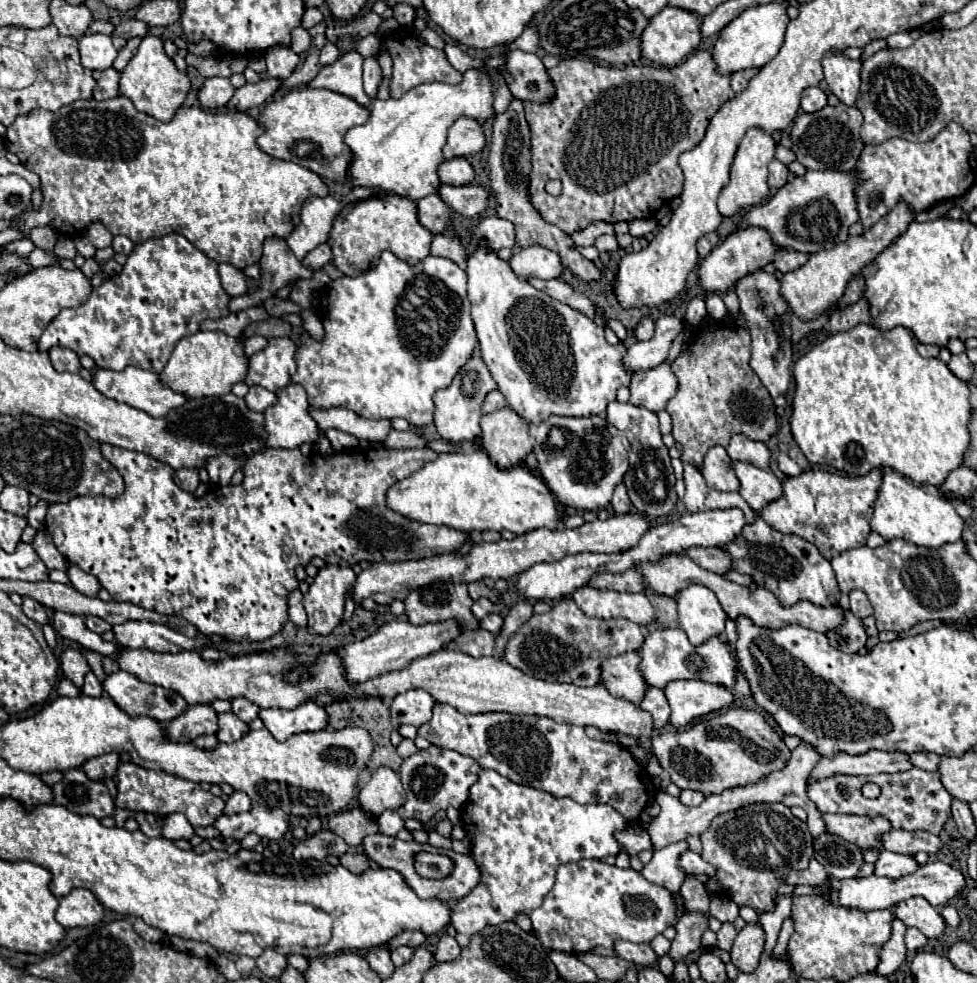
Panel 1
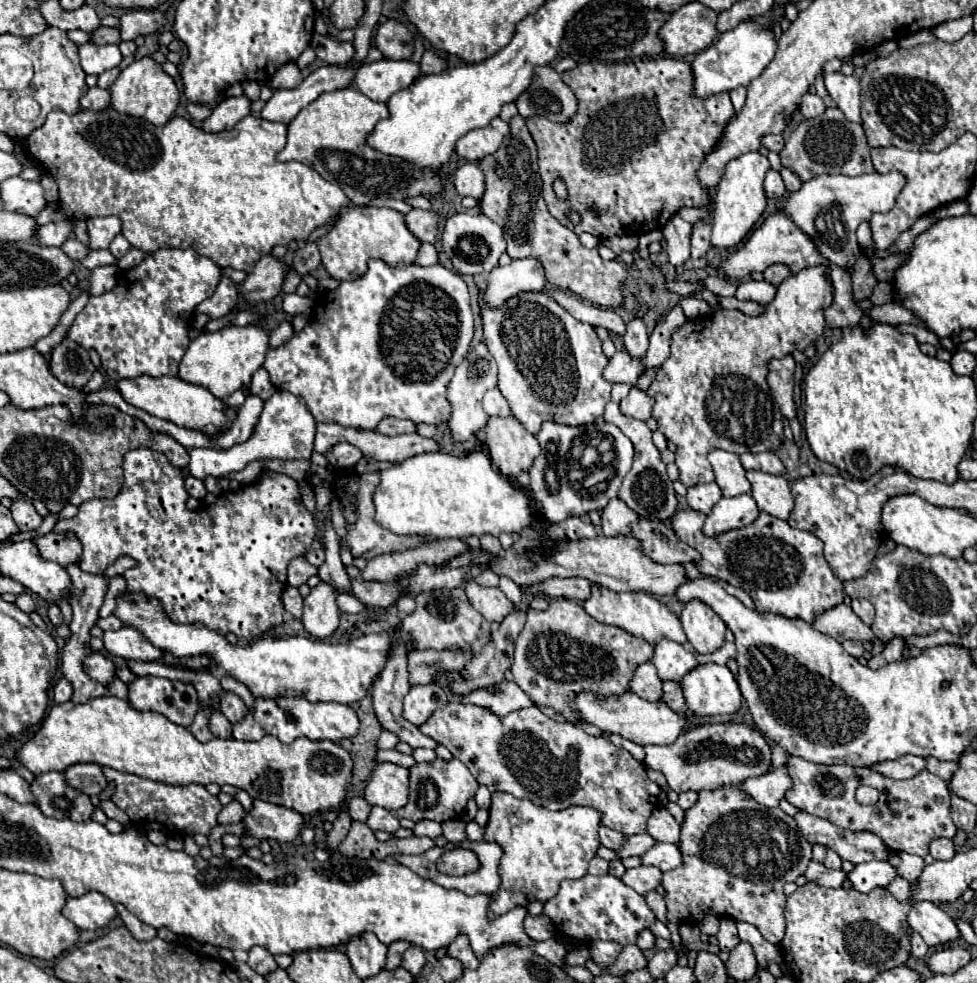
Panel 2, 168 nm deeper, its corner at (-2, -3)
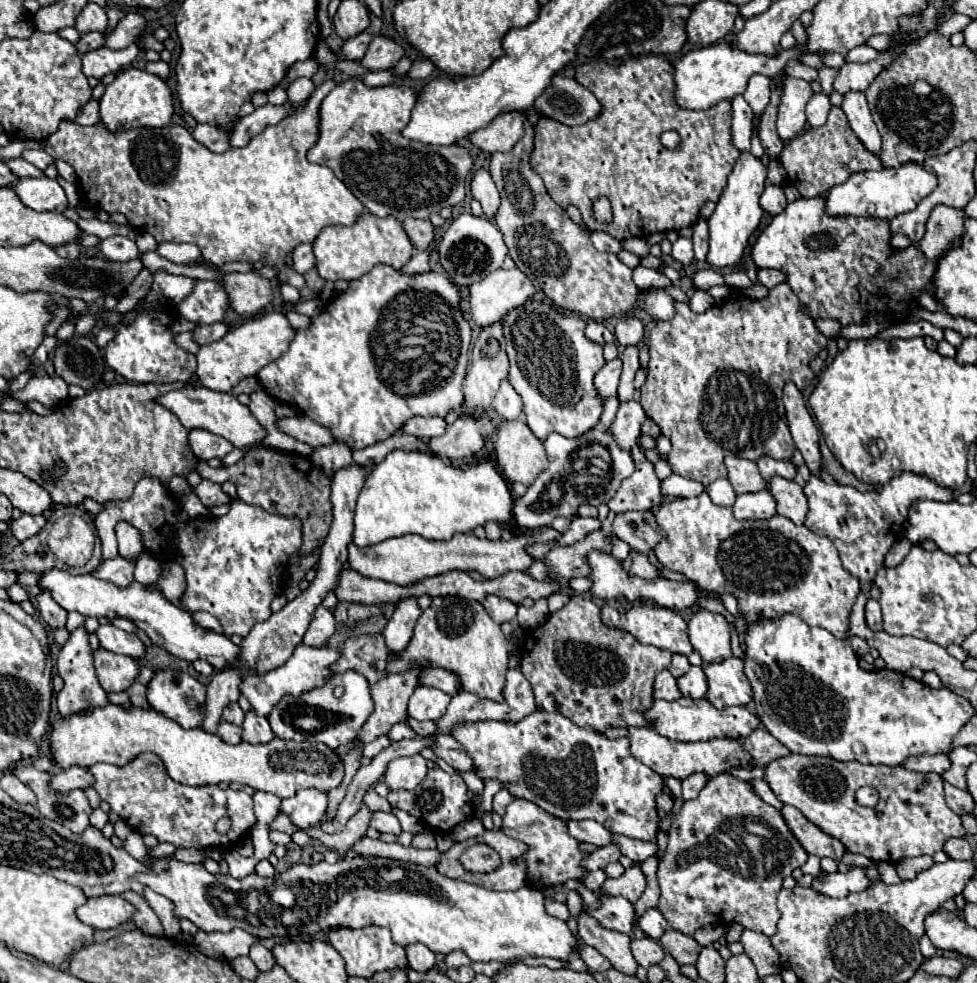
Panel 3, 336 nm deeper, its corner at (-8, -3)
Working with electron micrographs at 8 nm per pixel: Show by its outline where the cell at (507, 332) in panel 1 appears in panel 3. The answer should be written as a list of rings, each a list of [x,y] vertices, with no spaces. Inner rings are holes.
[[[527,301],[525,305],[509,311],[503,317],[501,325],[503,325],[503,339],[505,339],[509,363],[511,363],[509,383],[523,399],[523,413],[535,437],[543,441],[551,431],[565,437],[579,437],[587,433],[591,427],[595,427],[599,423],[605,403],[599,391],[595,389],[593,377],[605,365],[605,359],[603,359],[603,345],[587,339],[585,319],[577,313],[561,313],[547,301]]]

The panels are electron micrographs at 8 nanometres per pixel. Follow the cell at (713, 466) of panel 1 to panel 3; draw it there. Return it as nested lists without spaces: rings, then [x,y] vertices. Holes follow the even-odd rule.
[[[727,455],[725,457],[725,467],[729,471],[729,483],[733,485],[737,495],[757,493],[757,491],[767,487],[767,483],[761,477],[755,461],[741,459],[741,457],[735,457],[735,455]]]

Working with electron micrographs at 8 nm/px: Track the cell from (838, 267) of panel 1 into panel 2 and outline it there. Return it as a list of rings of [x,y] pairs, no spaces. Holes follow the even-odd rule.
[[[823,265],[807,267],[797,275],[789,275],[775,293],[775,299],[763,307],[763,313],[749,317],[737,309],[719,309],[707,319],[687,319],[671,333],[671,355],[661,363],[647,395],[653,399],[653,419],[659,431],[671,441],[675,449],[675,465],[679,467],[679,481],[685,487],[715,481],[707,455],[711,449],[725,449],[731,453],[759,453],[775,451],[783,443],[783,415],[767,385],[769,361],[783,359],[793,351],[805,351],[825,329],[825,309],[833,303],[833,287],[825,279],[829,269]]]

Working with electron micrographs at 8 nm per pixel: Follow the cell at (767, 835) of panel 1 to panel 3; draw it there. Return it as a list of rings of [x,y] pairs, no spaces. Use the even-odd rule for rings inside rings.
[[[721,773],[707,781],[699,797],[685,801],[669,831],[669,845],[657,869],[661,887],[659,911],[669,927],[693,935],[709,923],[741,923],[773,937],[779,911],[775,907],[783,879],[801,869],[807,851],[797,841],[781,811],[767,805],[749,783]]]

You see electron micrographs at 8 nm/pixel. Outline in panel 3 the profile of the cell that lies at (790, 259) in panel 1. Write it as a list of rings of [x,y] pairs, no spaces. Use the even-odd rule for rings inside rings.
[[[759,269],[757,271],[757,277],[759,277],[759,283],[765,285],[767,289],[773,289],[775,285],[783,283],[787,279],[787,275],[779,269]]]

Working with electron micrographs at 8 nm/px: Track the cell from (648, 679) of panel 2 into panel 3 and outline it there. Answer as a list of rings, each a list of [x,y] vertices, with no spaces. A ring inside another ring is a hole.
[[[663,669],[655,677],[653,695],[655,695],[655,699],[665,699],[665,701],[675,701],[677,697],[681,697],[681,693],[677,689],[677,681],[675,681],[675,677],[667,669]]]

